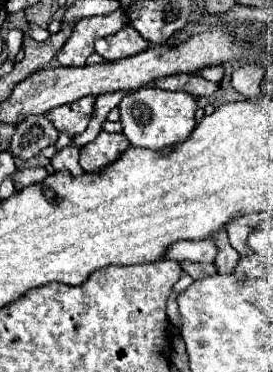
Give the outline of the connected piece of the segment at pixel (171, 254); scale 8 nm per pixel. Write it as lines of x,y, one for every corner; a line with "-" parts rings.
205,239
205,241
177,241
165,251
165,259
173,261
199,261
199,263
211,263
217,255
217,247

